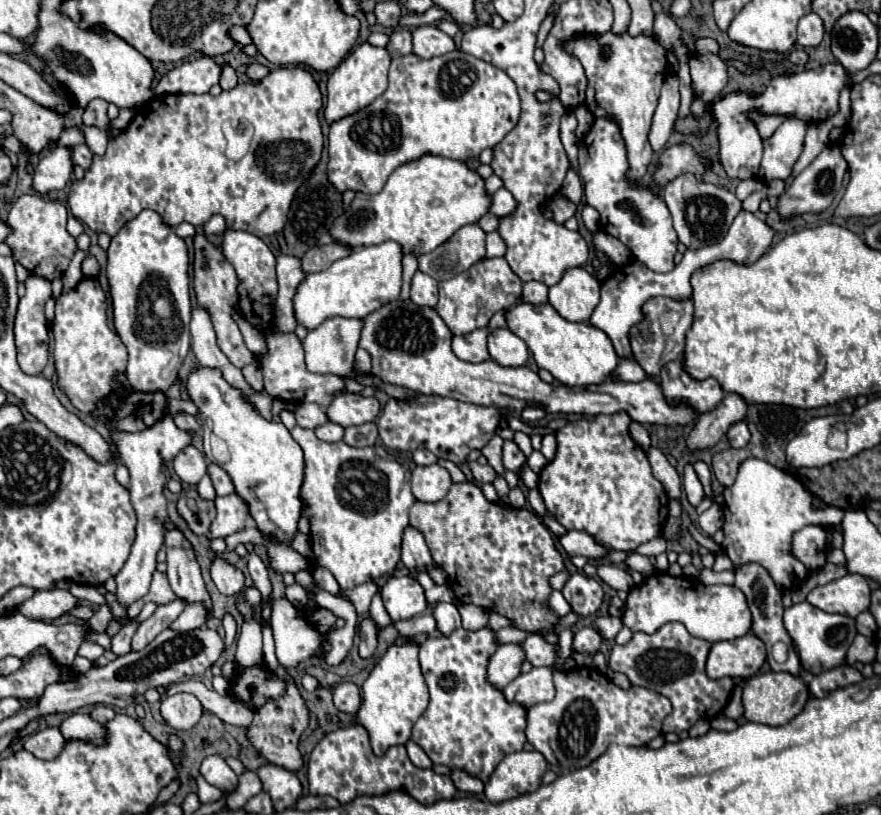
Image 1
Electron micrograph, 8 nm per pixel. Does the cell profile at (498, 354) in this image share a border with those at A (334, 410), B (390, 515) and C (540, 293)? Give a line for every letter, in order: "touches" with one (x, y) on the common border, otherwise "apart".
A: apart
B: apart
C: apart

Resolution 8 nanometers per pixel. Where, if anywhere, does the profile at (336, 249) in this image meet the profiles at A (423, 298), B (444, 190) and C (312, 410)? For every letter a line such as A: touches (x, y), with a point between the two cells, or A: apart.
A: apart
B: touches (343, 244)
C: apart

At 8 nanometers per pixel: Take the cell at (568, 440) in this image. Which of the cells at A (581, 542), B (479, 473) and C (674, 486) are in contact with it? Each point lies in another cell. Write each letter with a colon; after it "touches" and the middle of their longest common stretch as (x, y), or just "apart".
A: touches (590, 536)
B: apart
C: touches (654, 476)

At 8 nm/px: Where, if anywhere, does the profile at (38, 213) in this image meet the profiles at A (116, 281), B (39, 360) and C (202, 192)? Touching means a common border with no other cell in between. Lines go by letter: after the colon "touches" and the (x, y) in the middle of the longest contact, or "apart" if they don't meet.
A: apart
B: touches (41, 276)
C: touches (66, 206)

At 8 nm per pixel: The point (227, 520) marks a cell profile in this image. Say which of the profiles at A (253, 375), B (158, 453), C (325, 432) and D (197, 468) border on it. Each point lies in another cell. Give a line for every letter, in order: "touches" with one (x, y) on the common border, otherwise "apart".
A: apart
B: apart
C: apart
D: apart

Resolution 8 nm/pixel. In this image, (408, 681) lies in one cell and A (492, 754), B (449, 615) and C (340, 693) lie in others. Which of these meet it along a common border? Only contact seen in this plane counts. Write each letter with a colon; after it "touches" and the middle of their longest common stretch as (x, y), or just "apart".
A: touches (427, 689)
B: apart
C: touches (361, 701)

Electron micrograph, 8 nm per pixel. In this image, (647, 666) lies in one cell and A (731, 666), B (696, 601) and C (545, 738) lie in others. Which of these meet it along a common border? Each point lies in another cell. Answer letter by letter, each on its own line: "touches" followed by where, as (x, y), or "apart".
A: touches (708, 675)
B: touches (678, 622)
C: touches (658, 694)

